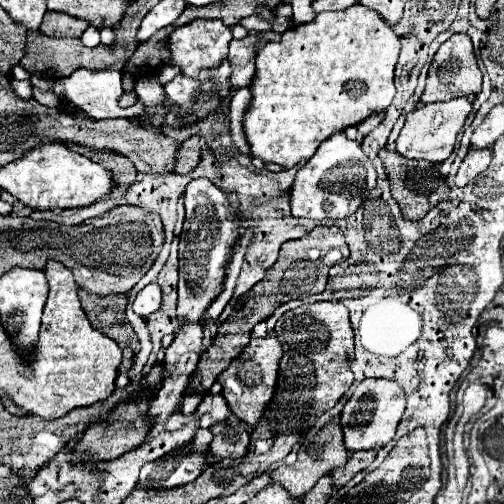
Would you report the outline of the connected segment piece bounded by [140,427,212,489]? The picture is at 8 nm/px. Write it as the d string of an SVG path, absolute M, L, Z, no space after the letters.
M198 427L192 443L146 463L140 471L140 483L148 485L150 489L172 489L196 479L204 469L210 443L212 431Z

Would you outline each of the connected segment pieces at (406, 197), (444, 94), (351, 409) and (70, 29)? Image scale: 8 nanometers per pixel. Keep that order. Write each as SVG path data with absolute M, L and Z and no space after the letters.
M382 149L380 159L386 167L388 179L390 179L390 187L392 187L392 195L398 201L402 215L410 221L420 221L432 207L436 207L440 201L448 199L450 187L446 183L446 179L440 175L438 167L426 159L406 159L402 157L398 151L392 149Z
M456 33L452 35L434 55L434 61L428 71L428 81L426 89L420 97L422 103L434 103L434 101L444 101L450 97L462 97L462 95L476 95L482 89L482 73L476 63L474 47L472 41L466 33Z
M364 379L356 391L350 395L342 409L340 421L344 429L344 445L348 451L360 449L380 449L394 439L396 427L406 411L404 389L392 379Z
M46 11L44 21L40 25L40 31L50 37L76 37L76 39L80 39L82 33L86 31L86 27L88 27L86 21L68 17L66 13L60 13L60 11Z

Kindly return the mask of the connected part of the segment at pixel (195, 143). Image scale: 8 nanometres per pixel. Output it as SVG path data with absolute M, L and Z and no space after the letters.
M190 137L182 143L180 147L180 161L176 163L176 173L186 175L190 171L194 171L198 167L202 159L202 145L200 145L200 137Z

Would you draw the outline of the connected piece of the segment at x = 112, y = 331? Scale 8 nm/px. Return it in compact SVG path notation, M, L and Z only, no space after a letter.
M78 289L82 307L92 323L92 327L96 331L100 331L102 335L114 339L120 349L132 349L132 353L136 355L140 351L140 341L130 325L130 321L126 319L126 305L128 305L128 295L108 295L108 297L100 297L94 293L88 293L84 289Z

